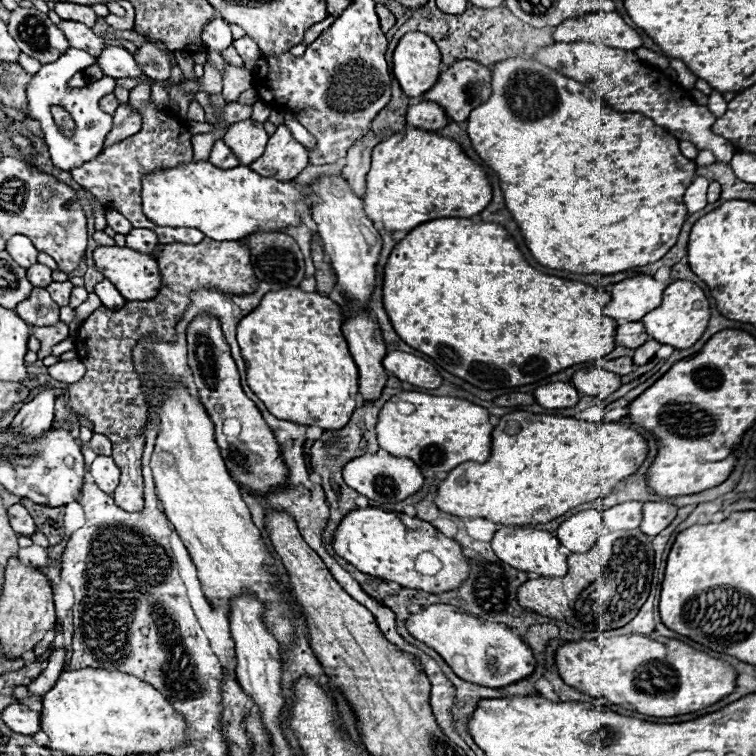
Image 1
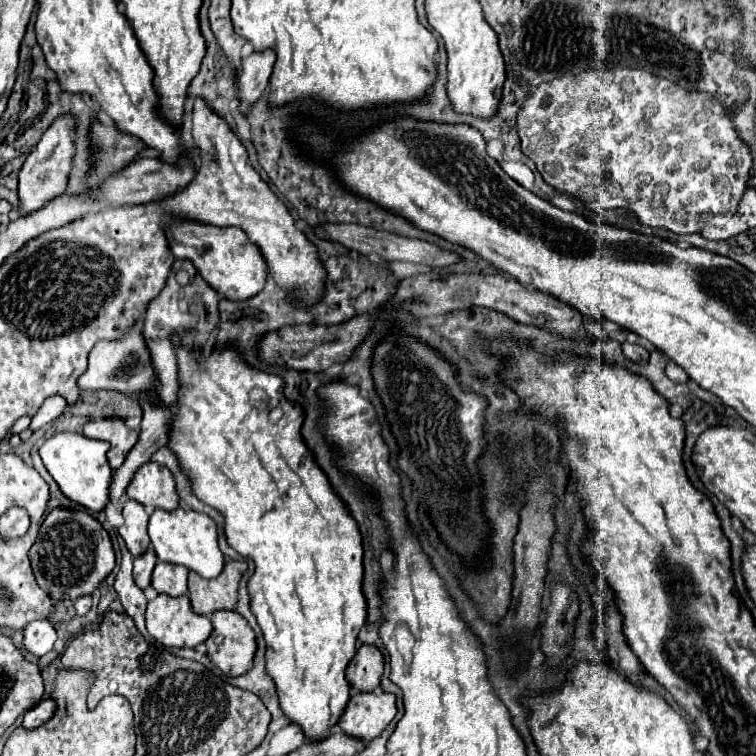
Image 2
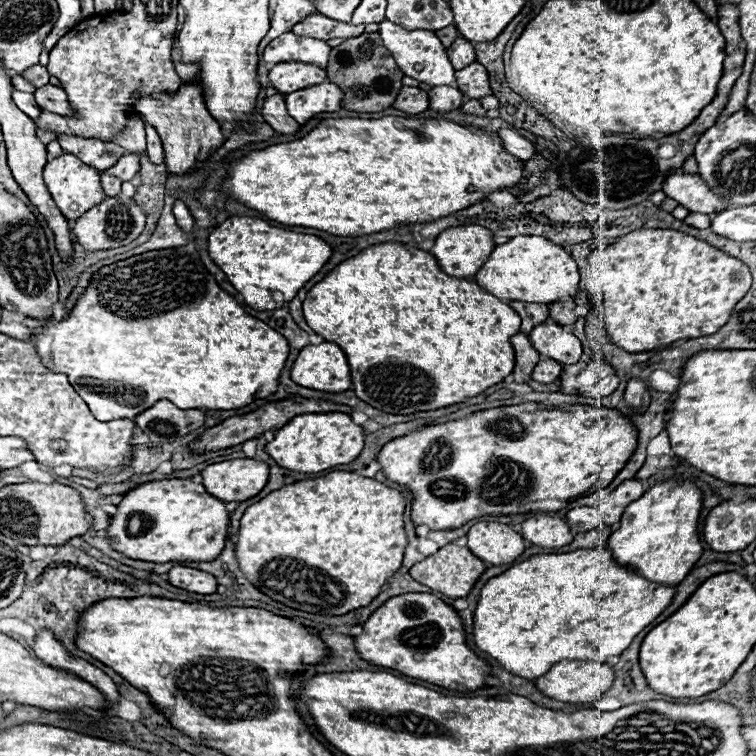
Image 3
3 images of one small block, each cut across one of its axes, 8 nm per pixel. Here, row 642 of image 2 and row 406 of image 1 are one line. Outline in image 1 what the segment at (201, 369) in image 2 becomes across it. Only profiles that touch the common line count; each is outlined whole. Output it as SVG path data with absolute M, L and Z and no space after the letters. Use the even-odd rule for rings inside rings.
M282 288L282 290L276 290L276 292L268 292L260 306L254 308L248 316L244 316L238 324L238 330L236 330L236 338L238 338L238 344L240 344L240 350L242 350L242 358L246 362L246 380L248 380L248 386L252 388L252 392L266 404L266 408L276 416L276 418L282 418L282 420L290 420L290 422L296 422L296 424L304 424L304 426L318 426L318 428L324 428L324 430L338 430L342 426L346 426L346 422L350 420L350 414L354 412L356 408L356 396L358 396L358 368L348 352L348 344L342 336L342 324L346 320L346 314L344 314L344 308L340 304L336 304L334 300L326 298L326 296L320 296L318 292L302 292L300 288Z

